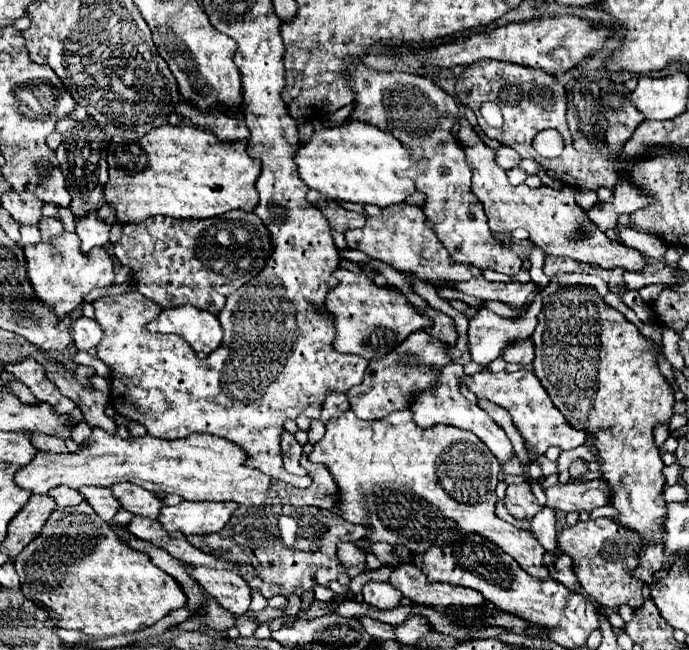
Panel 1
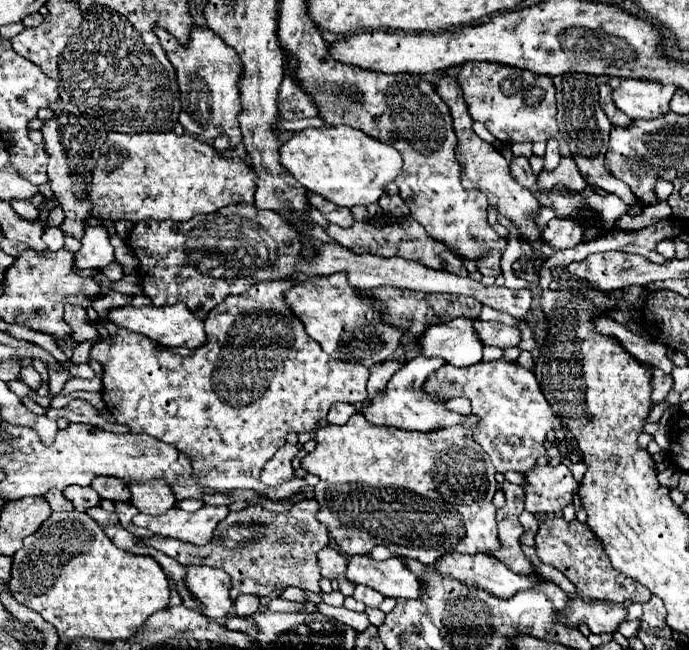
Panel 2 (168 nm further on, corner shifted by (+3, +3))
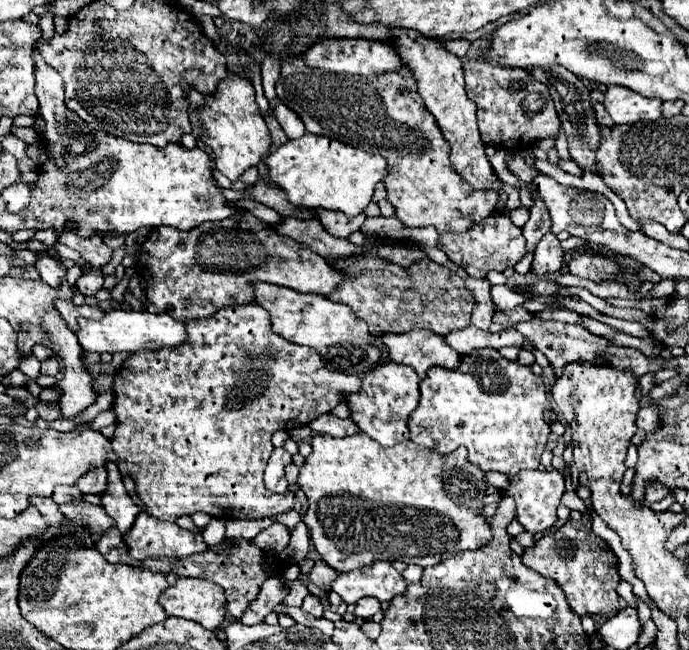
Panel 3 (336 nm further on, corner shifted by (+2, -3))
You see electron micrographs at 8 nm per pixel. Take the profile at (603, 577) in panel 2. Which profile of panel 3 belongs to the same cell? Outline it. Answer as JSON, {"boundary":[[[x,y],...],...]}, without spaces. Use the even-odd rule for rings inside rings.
{"boundary":[[[585,513],[585,519],[573,521],[569,519],[557,531],[551,531],[535,541],[533,547],[525,549],[521,561],[535,569],[539,575],[557,581],[563,589],[571,611],[577,615],[609,615],[619,611],[619,595],[617,595],[617,557],[609,549],[609,545],[591,531],[591,515]]]}

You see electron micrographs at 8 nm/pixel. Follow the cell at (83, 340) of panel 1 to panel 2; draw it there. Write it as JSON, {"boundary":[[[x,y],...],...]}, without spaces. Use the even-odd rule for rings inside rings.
{"boundary":[[[66,305],[64,319],[66,319],[66,323],[70,325],[70,329],[72,329],[72,339],[74,339],[76,343],[98,339],[98,329],[96,329],[96,325],[90,321],[90,317],[88,317],[88,313],[86,313],[84,307],[80,307],[80,305]]]}

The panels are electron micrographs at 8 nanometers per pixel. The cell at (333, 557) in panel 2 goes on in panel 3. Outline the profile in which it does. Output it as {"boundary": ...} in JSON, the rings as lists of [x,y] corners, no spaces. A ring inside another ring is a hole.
{"boundary":[[[317,561],[315,567],[313,567],[313,571],[307,575],[307,579],[309,579],[313,585],[317,585],[319,589],[323,589],[323,591],[329,593],[333,605],[339,605],[341,599],[339,599],[333,591],[329,591],[329,589],[331,589],[331,583],[333,583],[335,577],[337,577],[337,573],[335,573],[331,567],[325,567],[325,563],[321,563],[321,561]],[[333,597],[335,597],[335,599],[333,599]]]}

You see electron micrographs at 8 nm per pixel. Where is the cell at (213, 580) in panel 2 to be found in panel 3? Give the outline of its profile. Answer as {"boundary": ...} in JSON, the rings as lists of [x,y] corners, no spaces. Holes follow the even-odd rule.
{"boundary":[[[177,579],[177,583],[173,587],[167,587],[161,593],[159,603],[167,615],[195,621],[209,631],[215,631],[225,619],[225,595],[223,595],[221,587],[217,587],[215,583],[209,583],[205,579]]]}

